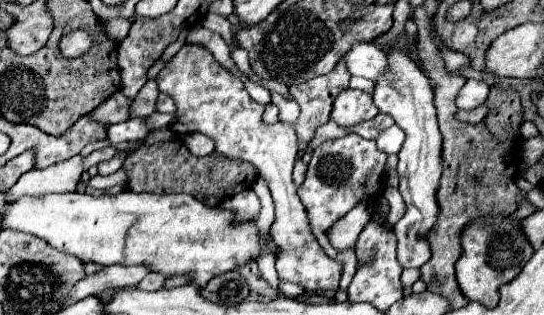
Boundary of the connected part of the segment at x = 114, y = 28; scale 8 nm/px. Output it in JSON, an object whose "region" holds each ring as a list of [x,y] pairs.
{"region":[[[112,19],[112,21],[104,21],[104,31],[110,39],[120,41],[122,37],[128,35],[130,31],[130,19]]]}

